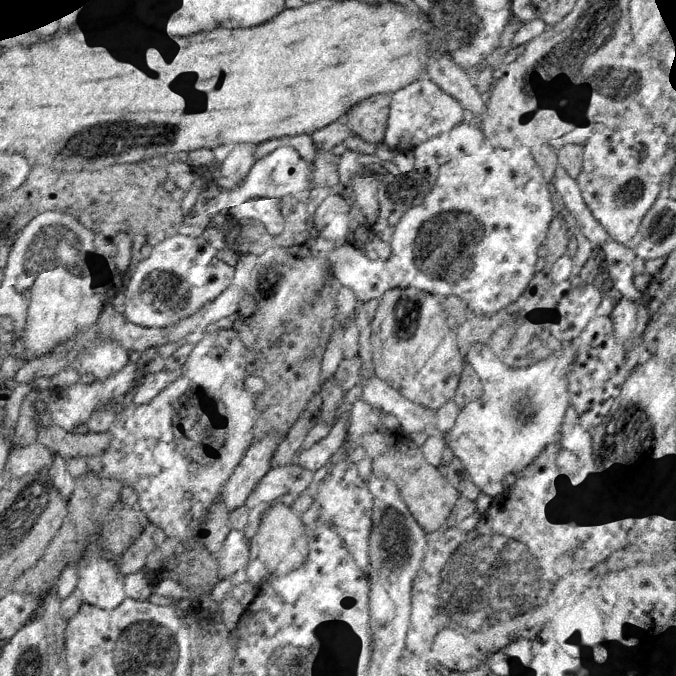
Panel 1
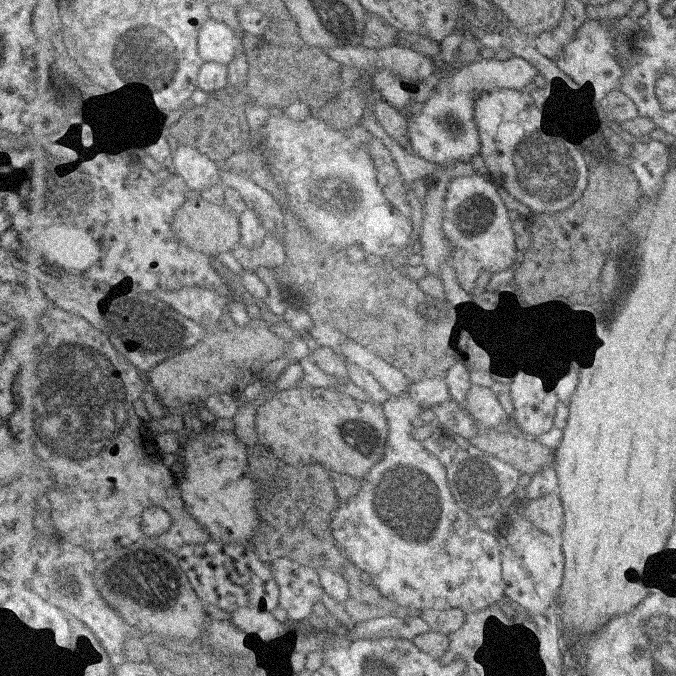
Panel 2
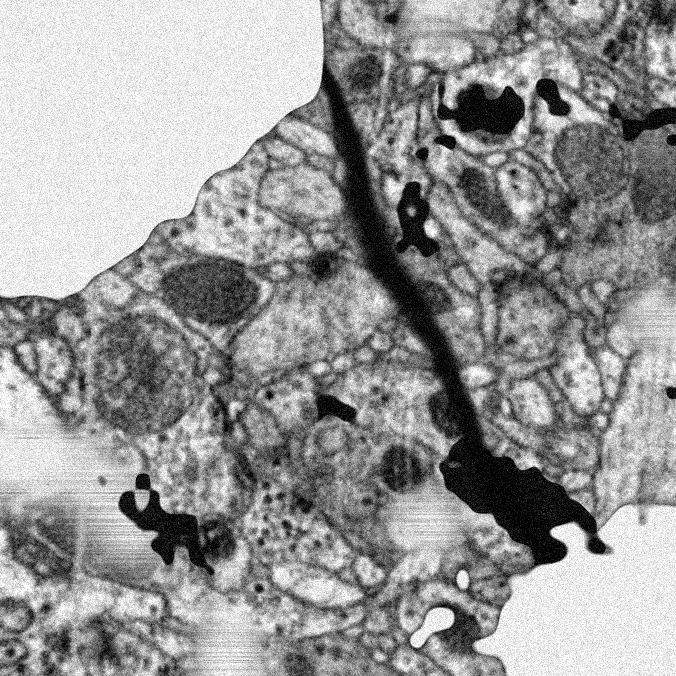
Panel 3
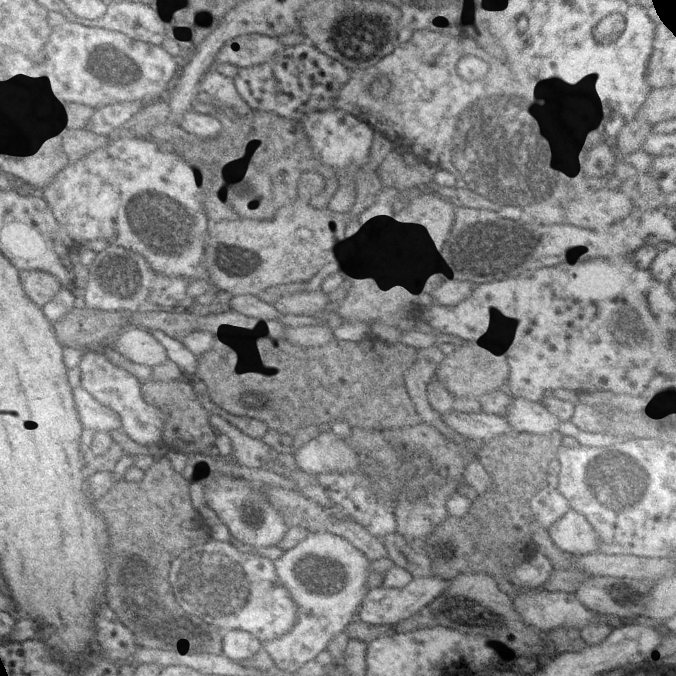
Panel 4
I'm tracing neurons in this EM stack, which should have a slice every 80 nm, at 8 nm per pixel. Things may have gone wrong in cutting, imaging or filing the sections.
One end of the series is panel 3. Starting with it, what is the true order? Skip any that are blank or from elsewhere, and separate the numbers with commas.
3, 4, 2, 1

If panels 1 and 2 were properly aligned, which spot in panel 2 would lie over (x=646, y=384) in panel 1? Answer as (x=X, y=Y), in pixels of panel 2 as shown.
(x=196, y=624)

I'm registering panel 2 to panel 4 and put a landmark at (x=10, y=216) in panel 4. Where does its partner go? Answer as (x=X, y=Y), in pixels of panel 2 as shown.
(x=540, y=590)

